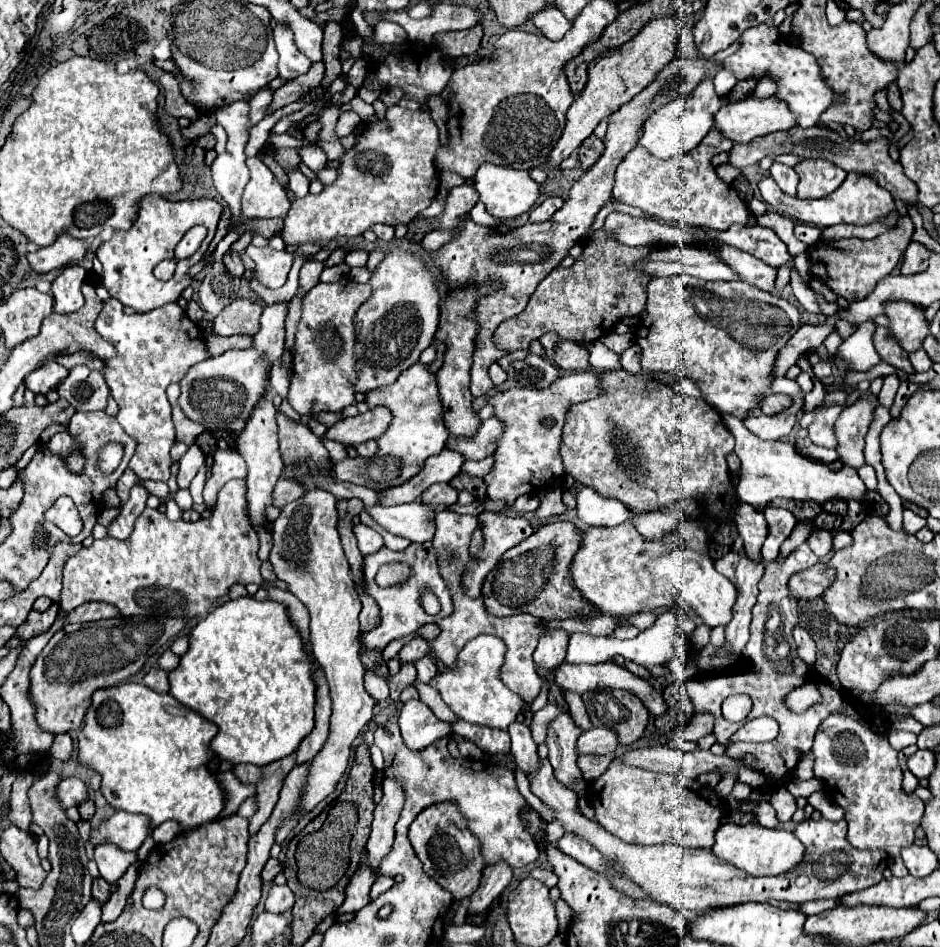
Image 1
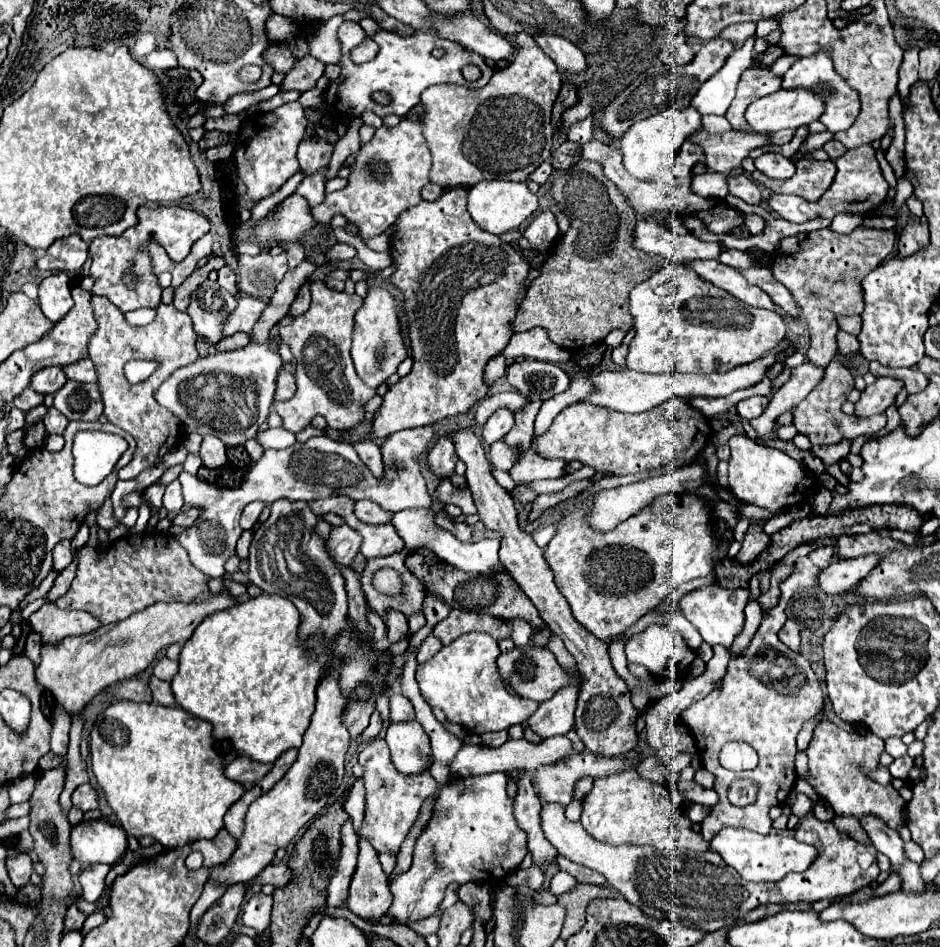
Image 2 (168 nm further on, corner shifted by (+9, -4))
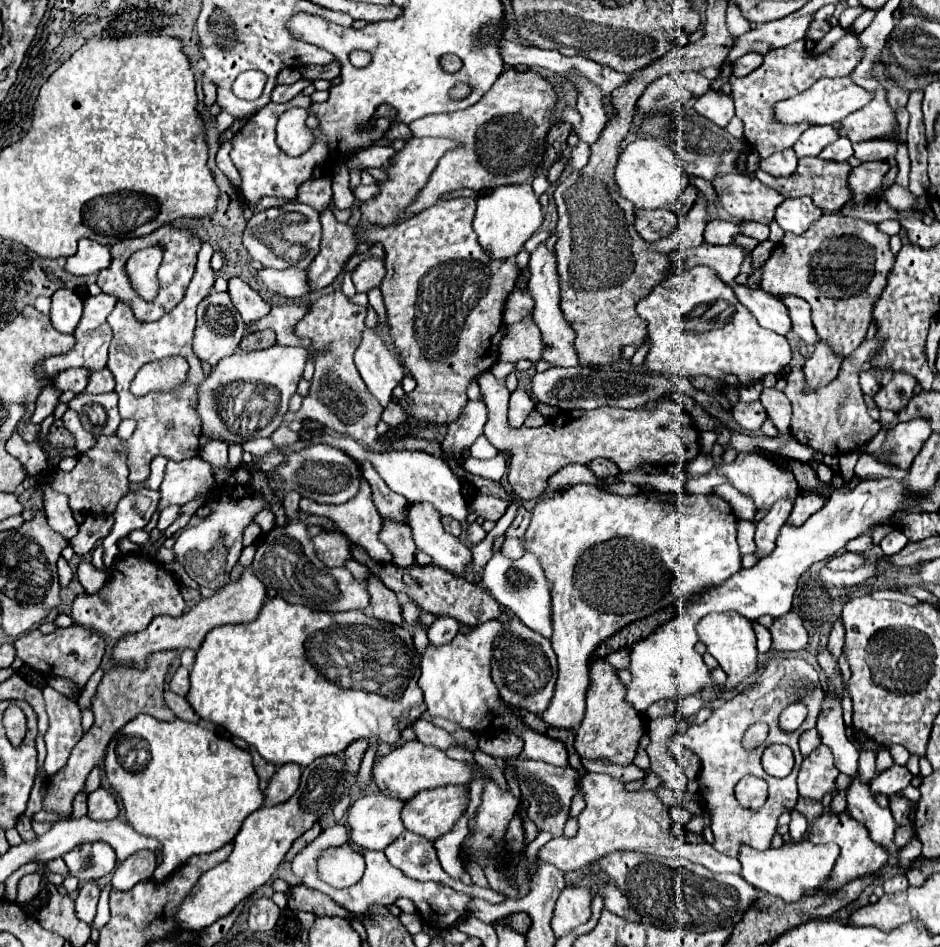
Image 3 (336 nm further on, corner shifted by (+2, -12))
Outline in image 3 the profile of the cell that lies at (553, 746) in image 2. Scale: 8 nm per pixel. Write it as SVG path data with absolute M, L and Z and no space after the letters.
M418 740L406 742L394 748L390 754L376 758L372 766L372 778L374 778L376 788L384 792L386 796L392 796L398 800L410 800L420 790L430 790L430 788L448 786L448 784L468 784L476 776L486 776L486 772L482 768L476 770L474 766L450 760L442 750L424 746Z

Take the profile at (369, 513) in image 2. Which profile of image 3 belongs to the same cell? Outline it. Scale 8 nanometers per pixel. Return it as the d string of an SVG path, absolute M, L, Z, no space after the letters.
M390 520L384 522L384 528L380 532L380 540L388 546L388 550L394 554L394 564L400 568L410 568L414 564L416 544L412 540L412 532L404 524L394 524Z

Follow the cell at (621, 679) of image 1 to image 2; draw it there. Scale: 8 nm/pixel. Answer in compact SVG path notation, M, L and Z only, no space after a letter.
M531 644L525 646L523 650L515 646L511 652L501 654L501 656L497 658L497 666L499 666L499 674L501 674L501 680L503 680L503 682L509 682L511 688L513 688L519 696L531 698L531 700L535 700L535 702L539 702L539 704L545 702L545 700L549 700L549 698L553 698L553 694L555 694L557 690L565 688L565 684L573 684L573 680L577 680L577 684L581 686L581 680L583 680L581 674L569 674L569 672L565 672L565 670L557 664L555 656L553 656L547 648L533 648Z

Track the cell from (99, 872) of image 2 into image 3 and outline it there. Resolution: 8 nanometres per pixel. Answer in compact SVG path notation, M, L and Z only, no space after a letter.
M88 882L82 886L78 900L76 900L76 916L88 924L92 924L96 916L96 904L98 904L100 888L94 882Z

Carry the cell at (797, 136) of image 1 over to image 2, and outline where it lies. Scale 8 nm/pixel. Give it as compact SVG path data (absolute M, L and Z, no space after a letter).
M703 130L691 136L691 142L703 146L705 152L705 166L713 172L729 174L733 168L739 168L741 162L749 156L755 148L767 148L769 136L753 134L753 132L739 132L731 130L725 134L707 134Z

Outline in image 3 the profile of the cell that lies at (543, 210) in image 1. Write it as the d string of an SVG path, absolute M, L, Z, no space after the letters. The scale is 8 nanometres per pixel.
M540 244L536 248L536 252L530 254L530 262L528 262L528 270L530 270L530 280L528 280L528 290L534 298L534 322L540 328L542 340L544 340L544 352L542 352L542 360L548 362L550 366L578 366L578 356L574 350L574 330L572 326L566 322L562 310L560 310L560 286L558 286L558 274L556 274L556 256L552 252L548 252L548 248L544 244Z

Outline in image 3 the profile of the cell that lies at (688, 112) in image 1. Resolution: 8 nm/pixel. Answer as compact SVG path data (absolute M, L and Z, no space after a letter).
M636 138L620 152L614 178L620 196L632 202L634 210L672 208L680 192L688 186L688 176L684 174L680 160L672 152L672 148L650 138Z

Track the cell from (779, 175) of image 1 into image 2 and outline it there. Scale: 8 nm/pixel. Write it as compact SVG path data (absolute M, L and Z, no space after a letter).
M765 152L755 160L755 168L773 180L791 178L795 172L795 164L779 152Z

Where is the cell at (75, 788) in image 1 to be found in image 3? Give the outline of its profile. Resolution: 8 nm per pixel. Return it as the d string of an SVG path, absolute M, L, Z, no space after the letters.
M98 788L98 790L90 792L90 796L88 796L88 818L112 820L116 816L118 816L118 804L116 804L116 798L108 790Z

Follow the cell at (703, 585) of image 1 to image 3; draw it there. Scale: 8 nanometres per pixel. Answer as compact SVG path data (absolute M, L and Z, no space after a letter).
M722 612L704 616L698 626L698 636L706 644L708 652L718 660L720 668L726 672L726 688L734 690L746 678L750 678L758 670L758 650L756 650L756 634L752 624L744 616L736 616L736 612Z

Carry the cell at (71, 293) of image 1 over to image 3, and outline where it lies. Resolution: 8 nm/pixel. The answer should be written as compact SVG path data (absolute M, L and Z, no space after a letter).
M58 290L52 296L50 320L62 334L74 334L82 316L82 300L72 290Z

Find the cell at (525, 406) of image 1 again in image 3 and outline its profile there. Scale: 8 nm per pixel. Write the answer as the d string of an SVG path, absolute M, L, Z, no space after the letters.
M570 464L560 468L550 480L548 480L548 492L564 490L574 484L592 484L592 486L606 486L602 478L596 478L586 466L580 464Z

